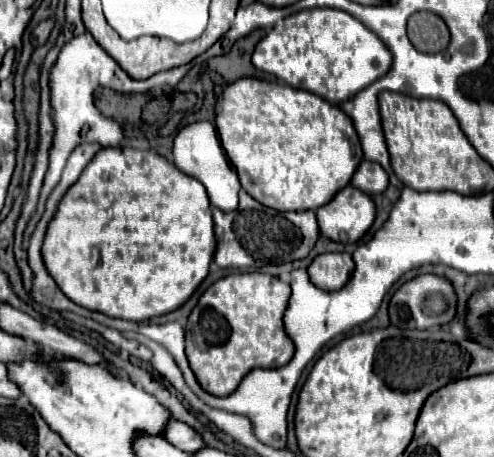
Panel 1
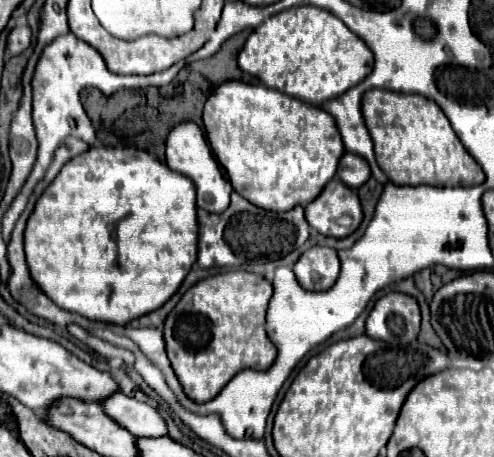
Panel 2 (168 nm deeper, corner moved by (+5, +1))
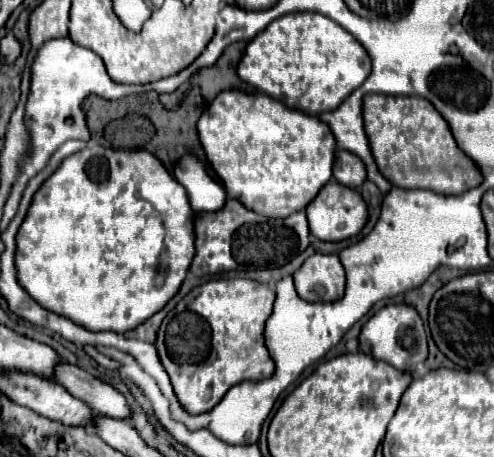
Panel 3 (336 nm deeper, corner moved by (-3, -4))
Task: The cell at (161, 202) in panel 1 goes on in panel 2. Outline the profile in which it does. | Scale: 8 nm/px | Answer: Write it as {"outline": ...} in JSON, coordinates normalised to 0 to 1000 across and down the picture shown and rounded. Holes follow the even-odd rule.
{"outline":[[[182,319],[174,333],[142,346],[117,385],[97,403],[97,411],[77,433],[69,464],[61,468],[49,503],[49,551],[53,551],[53,578],[61,591],[65,613],[77,621],[77,630],[121,674],[154,683],[178,700],[198,705],[227,705],[227,709],[259,709],[271,696],[283,696],[287,687],[300,687],[316,674],[324,674],[344,648],[364,630],[368,613],[385,595],[389,578],[397,573],[397,543],[401,534],[401,495],[397,495],[397,420],[389,407],[389,394],[377,385],[348,376],[336,359],[320,354],[308,337],[275,324],[211,324],[211,319]]]}

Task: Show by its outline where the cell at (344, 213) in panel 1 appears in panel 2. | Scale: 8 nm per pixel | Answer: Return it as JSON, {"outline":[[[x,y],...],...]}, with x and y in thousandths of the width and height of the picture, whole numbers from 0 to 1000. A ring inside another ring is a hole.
{"outline":[[[668,394],[648,429],[615,451],[619,481],[656,516],[700,521],[733,486],[733,455],[721,416],[688,394]]]}

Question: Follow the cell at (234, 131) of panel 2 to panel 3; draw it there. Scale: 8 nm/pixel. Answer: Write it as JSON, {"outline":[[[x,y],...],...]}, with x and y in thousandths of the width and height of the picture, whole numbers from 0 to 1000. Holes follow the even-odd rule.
{"outline":[[[478,195],[449,199],[409,247],[401,265],[401,295],[429,370],[453,400],[457,422],[494,440],[502,457],[518,457],[518,466],[543,479],[575,479],[619,457],[640,422],[672,392],[680,344],[680,300],[672,282],[644,256],[607,239],[587,239],[571,221],[534,204],[494,204]]]}

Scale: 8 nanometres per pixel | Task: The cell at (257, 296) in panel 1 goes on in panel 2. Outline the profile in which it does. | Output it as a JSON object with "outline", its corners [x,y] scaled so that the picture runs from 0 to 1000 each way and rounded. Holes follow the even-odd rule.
{"outline":[[[462,595],[397,617],[332,705],[340,788],[372,862],[393,880],[429,875],[486,810],[538,810],[559,788],[559,757],[534,722],[551,621],[506,595]]]}

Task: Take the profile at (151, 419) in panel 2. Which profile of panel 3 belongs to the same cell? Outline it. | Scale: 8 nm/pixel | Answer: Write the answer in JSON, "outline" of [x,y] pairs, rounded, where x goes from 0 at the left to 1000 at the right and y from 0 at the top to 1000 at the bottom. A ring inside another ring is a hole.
{"outline":[[[134,794],[113,807],[113,834],[138,851],[154,873],[178,882],[194,912],[223,912],[259,921],[267,917],[267,895],[259,891],[251,864],[223,838],[211,838],[182,816]]]}

